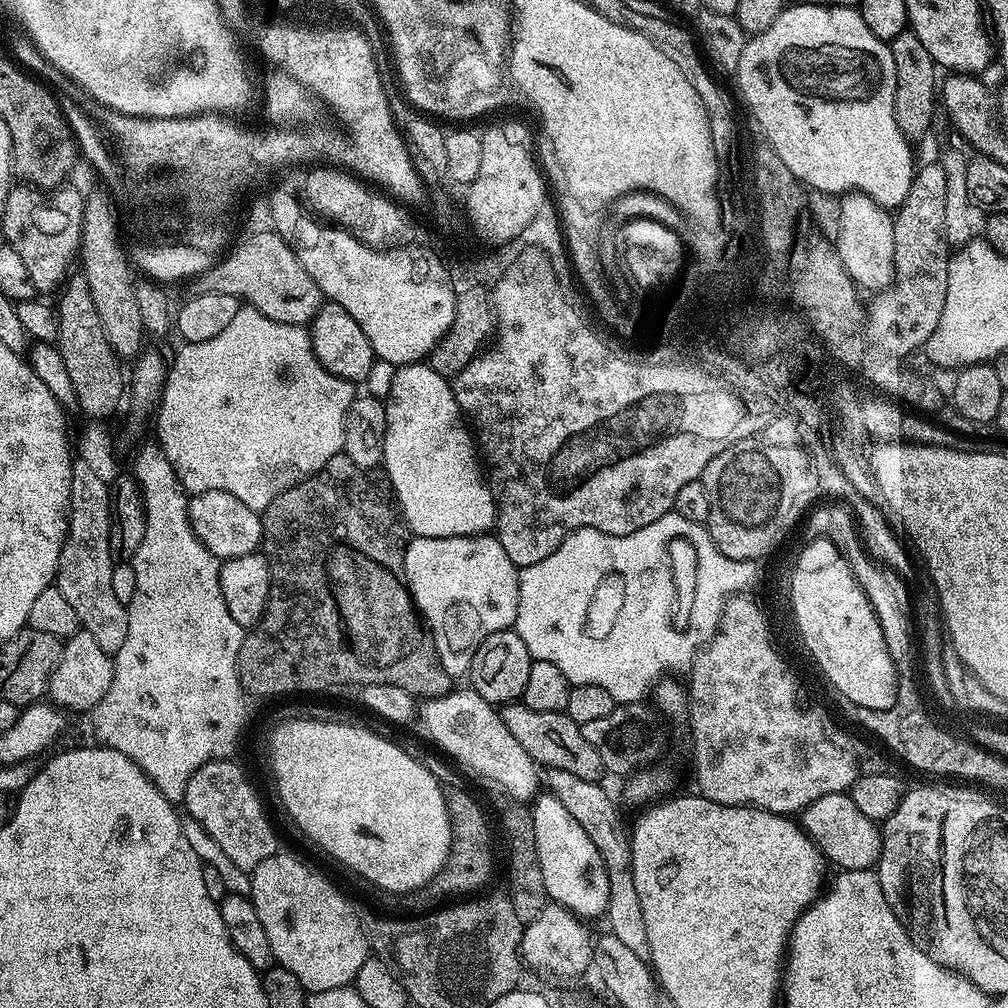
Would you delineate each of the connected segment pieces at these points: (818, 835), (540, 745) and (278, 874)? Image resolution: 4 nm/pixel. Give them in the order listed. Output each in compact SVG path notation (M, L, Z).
M848 792L826 794L826 798L818 798L818 802L810 802L804 811L799 813L798 823L804 833L816 843L820 853L829 865L837 864L837 869L872 870L880 863L881 829L877 821L866 818L858 806L854 806Z
M513 702L499 709L502 722L506 722L506 730L514 734L518 746L530 754L537 765L545 769L557 768L566 774L575 774L582 782L595 784L605 779L606 773L602 758L598 758L598 750L586 742L580 725L568 717L567 711L547 712L546 710L530 710L523 702Z
M279 850L272 856L266 858L265 861L258 863L258 866L250 872L252 877L252 895L250 897L254 910L258 910L258 918L262 921L262 926L266 930L266 938L270 938L270 950L272 951L273 961L279 967L290 970L290 974L295 974L298 982L302 982L305 992L311 994L313 992L321 992L322 990L334 990L335 988L349 987L355 981L358 970L362 970L362 962L369 959L370 949L368 939L364 937L364 926L361 917L356 916L356 912L352 909L352 904L327 880L324 876L319 876L314 869L308 864L303 864L296 856L291 856L285 850Z

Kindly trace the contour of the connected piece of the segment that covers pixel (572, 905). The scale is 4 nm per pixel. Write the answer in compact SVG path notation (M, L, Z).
M550 794L537 795L531 805L531 810L534 822L534 842L538 846L538 862L542 866L542 882L546 882L549 901L563 905L564 908L568 908L581 918L603 917L608 911L610 886L606 866L594 842L590 842L590 834L586 834L586 830L582 830L582 826L578 826L578 822L574 822L574 818L566 814L566 806L562 806L562 802L558 802L558 798Z

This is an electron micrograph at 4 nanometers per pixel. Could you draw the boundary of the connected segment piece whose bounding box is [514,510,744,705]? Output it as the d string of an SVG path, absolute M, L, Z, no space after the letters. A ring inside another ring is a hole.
M673 510L658 518L658 522L650 522L650 526L642 526L642 530L634 530L634 534L625 536L580 528L568 535L558 550L550 554L550 558L542 558L542 562L534 562L534 566L519 569L518 614L514 630L522 642L526 642L526 650L533 660L554 662L554 666L566 674L569 685L602 686L602 690L608 691L617 705L643 701L647 692L649 695L650 685L667 668L691 665L700 647L707 644L719 628L720 615L729 596L744 590L740 587L740 580L732 580L732 572L728 572L732 564L728 564L728 559L720 560L720 556L712 556L712 552L708 552L708 556L700 556L700 584L694 587L694 599L697 600L694 618L684 623L685 628L678 628L677 623L670 619L673 590L665 551L665 545L675 536L687 536L693 540L697 552L700 548L708 552L708 548L715 543L705 525L690 522ZM708 568L712 568L716 576L724 572L724 580L712 580L712 584L708 584L708 576L704 576Z

